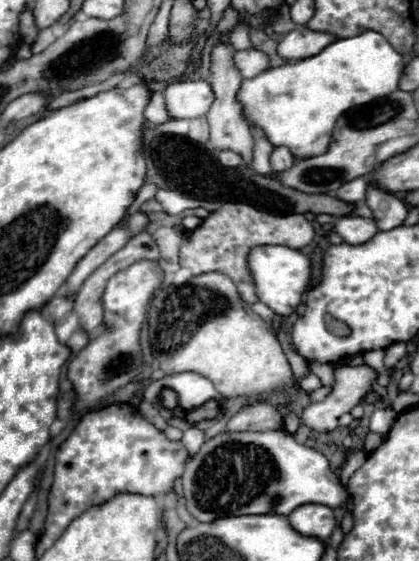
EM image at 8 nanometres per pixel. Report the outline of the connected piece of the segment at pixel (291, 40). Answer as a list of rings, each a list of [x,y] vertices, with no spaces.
[[[309,28],[291,30],[279,42],[277,52],[285,60],[303,60],[303,58],[315,56],[325,46],[329,46],[333,40],[335,40],[335,36],[329,34],[329,32],[315,32],[315,30],[309,30]]]

